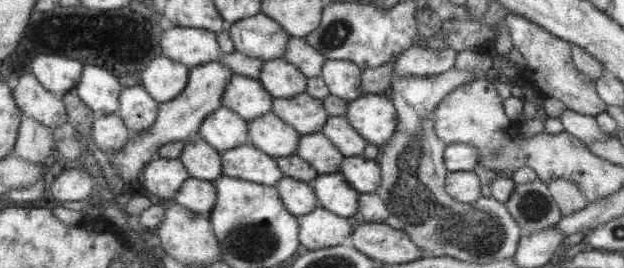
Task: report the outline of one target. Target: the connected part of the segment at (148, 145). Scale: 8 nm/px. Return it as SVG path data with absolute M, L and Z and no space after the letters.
M219 60L210 61L201 65L196 65L190 68L187 84L183 92L179 93L171 101L159 104L158 114L155 121L149 126L147 131L137 133L133 138L128 138L124 143L124 147L119 149L113 156L113 171L119 177L126 187L128 183L136 178L136 175L141 171L149 159L156 157L156 151L163 144L172 141L187 141L193 134L197 133L204 117L207 117L212 111L215 111L221 103L223 89L227 86L231 71L227 69Z

